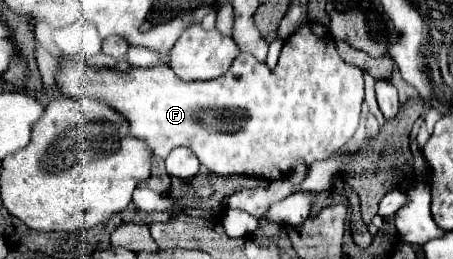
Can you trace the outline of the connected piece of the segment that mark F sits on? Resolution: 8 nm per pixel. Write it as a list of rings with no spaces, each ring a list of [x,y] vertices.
[[[312,21],[286,39],[276,71],[270,71],[264,63],[256,61],[254,55],[240,53],[222,77],[186,83],[164,63],[116,71],[80,55],[64,55],[64,61],[56,65],[56,85],[66,97],[98,99],[110,105],[128,121],[130,135],[142,139],[156,157],[166,159],[174,147],[184,145],[194,151],[204,167],[218,175],[254,175],[270,181],[282,179],[294,164],[309,166],[340,151],[358,129],[364,97],[362,71],[348,65],[336,53],[328,29]]]

